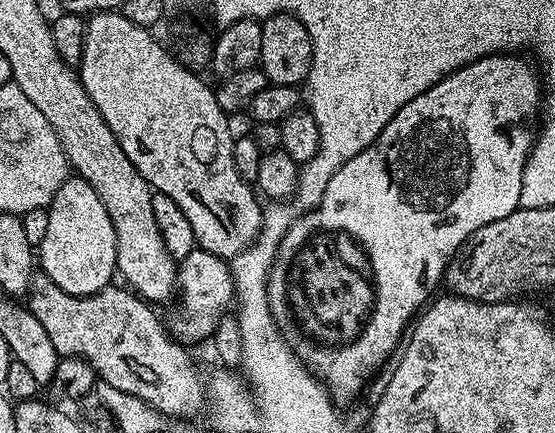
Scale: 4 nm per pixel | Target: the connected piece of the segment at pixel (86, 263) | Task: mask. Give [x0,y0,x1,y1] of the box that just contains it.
[37,175,117,297]

